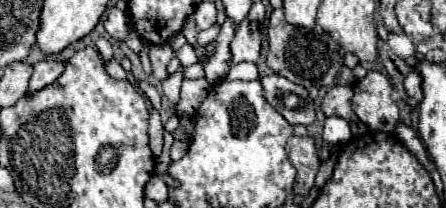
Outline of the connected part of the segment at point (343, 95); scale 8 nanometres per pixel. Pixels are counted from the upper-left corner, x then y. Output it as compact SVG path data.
M350 86L330 88L322 100L322 112L326 114L326 118L340 116L346 122L358 122L358 118L354 118L354 110L350 106L350 94L352 94Z

